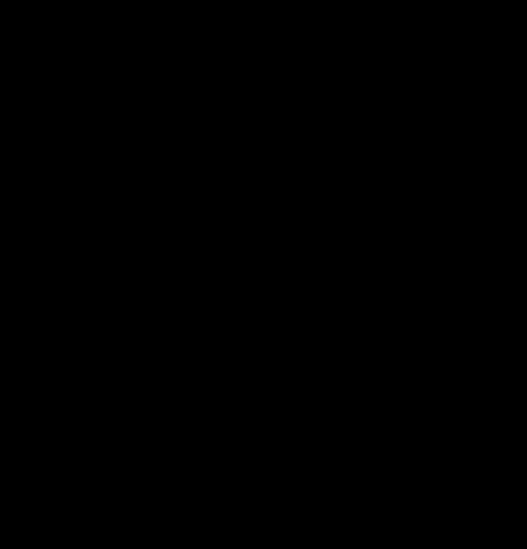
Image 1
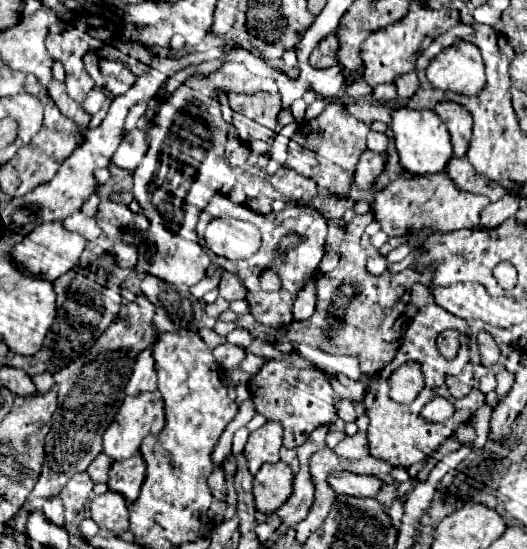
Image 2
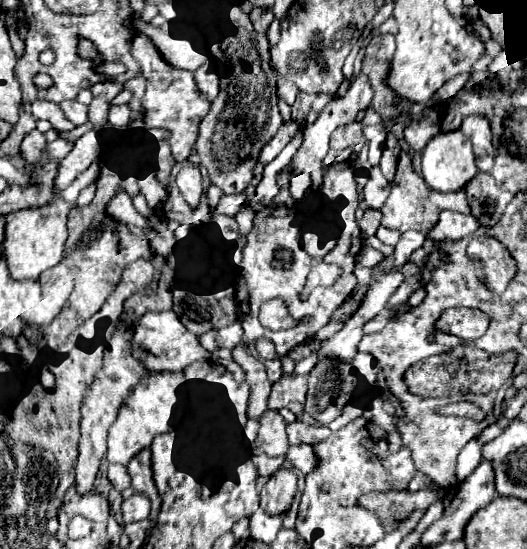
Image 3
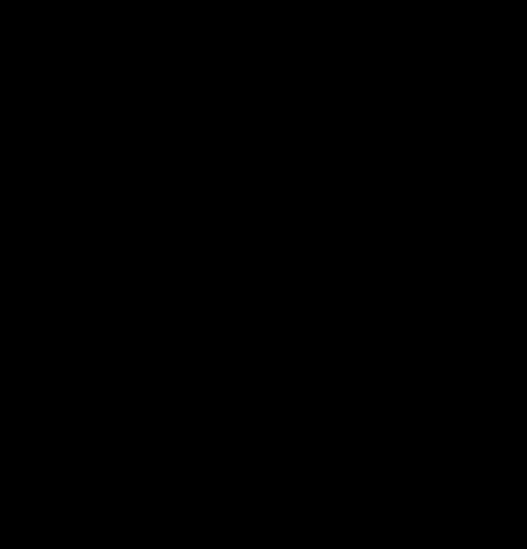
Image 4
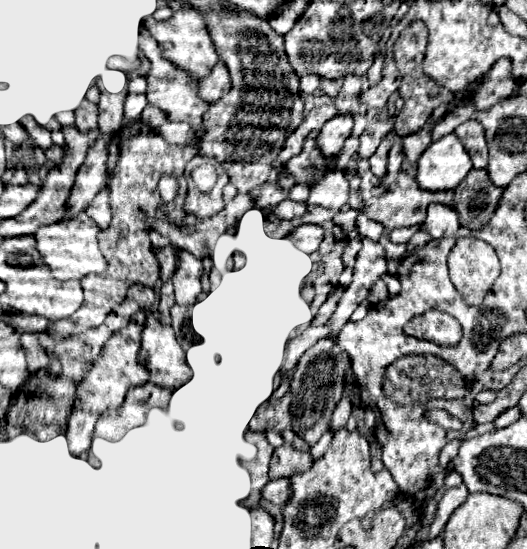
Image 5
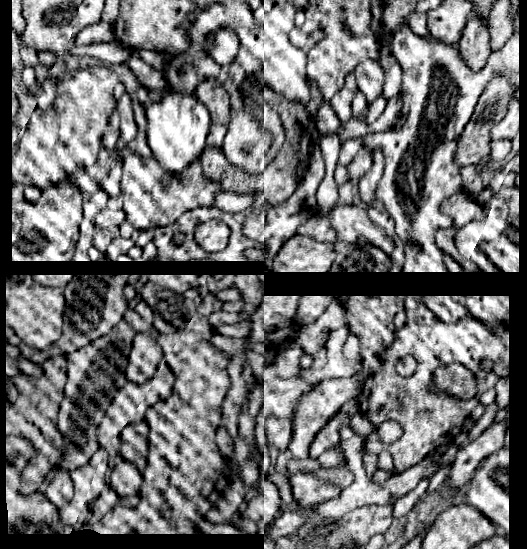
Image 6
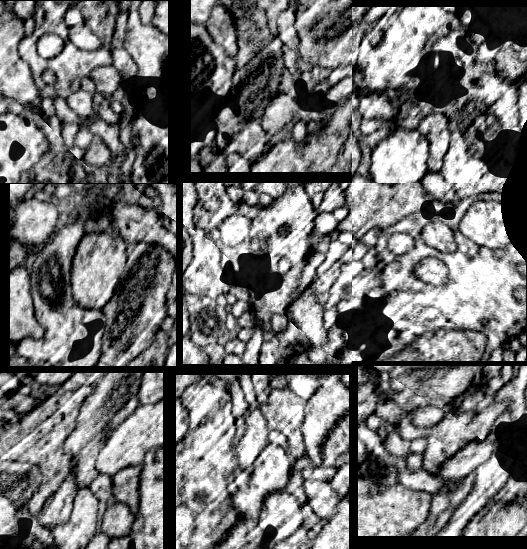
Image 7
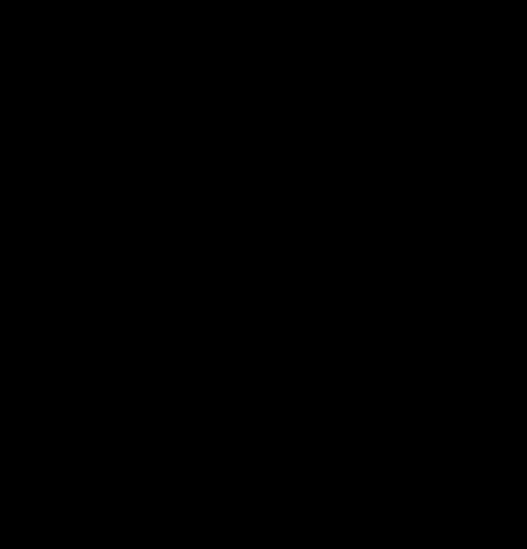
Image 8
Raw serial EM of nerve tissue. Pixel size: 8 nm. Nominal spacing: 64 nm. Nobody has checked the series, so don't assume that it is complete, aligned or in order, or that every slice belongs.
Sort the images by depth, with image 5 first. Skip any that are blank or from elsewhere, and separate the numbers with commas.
5, 3, 7, 6, 2

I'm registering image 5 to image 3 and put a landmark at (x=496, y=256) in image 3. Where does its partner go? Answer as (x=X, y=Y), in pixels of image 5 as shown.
(x=477, y=256)

